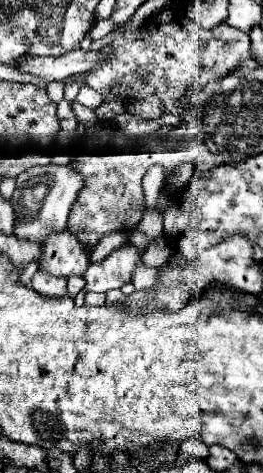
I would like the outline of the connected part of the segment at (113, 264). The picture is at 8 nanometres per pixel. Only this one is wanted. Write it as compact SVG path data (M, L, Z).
M126 243L120 249L112 251L104 261L92 263L84 273L86 289L96 293L106 293L112 289L120 289L126 283L132 283L132 273L136 265L142 263L142 251Z

